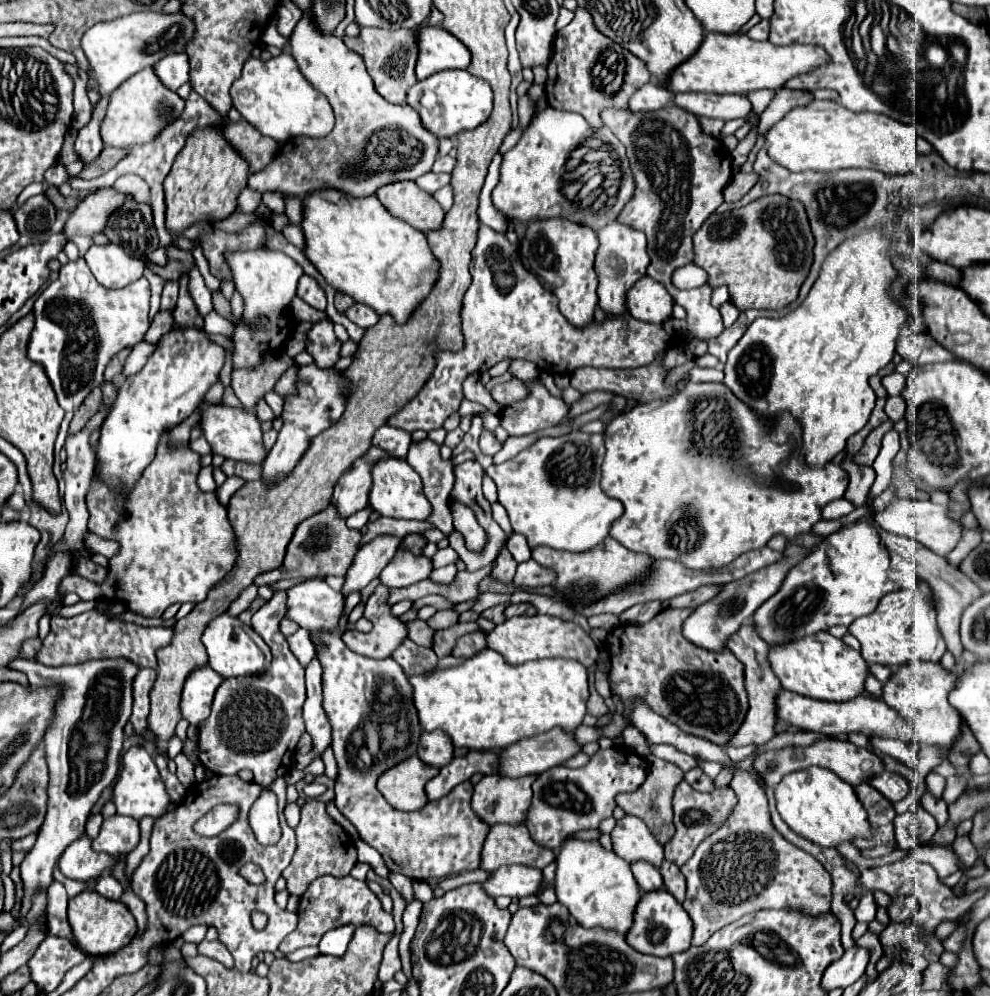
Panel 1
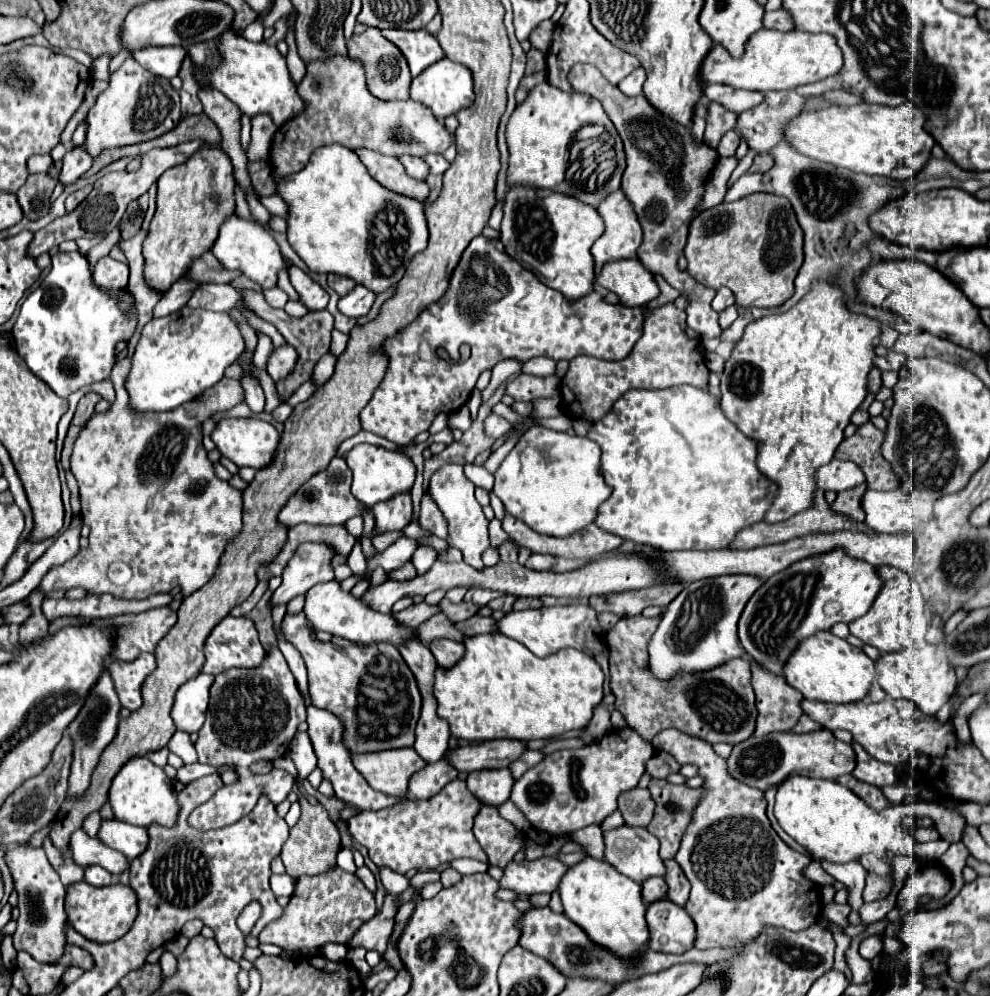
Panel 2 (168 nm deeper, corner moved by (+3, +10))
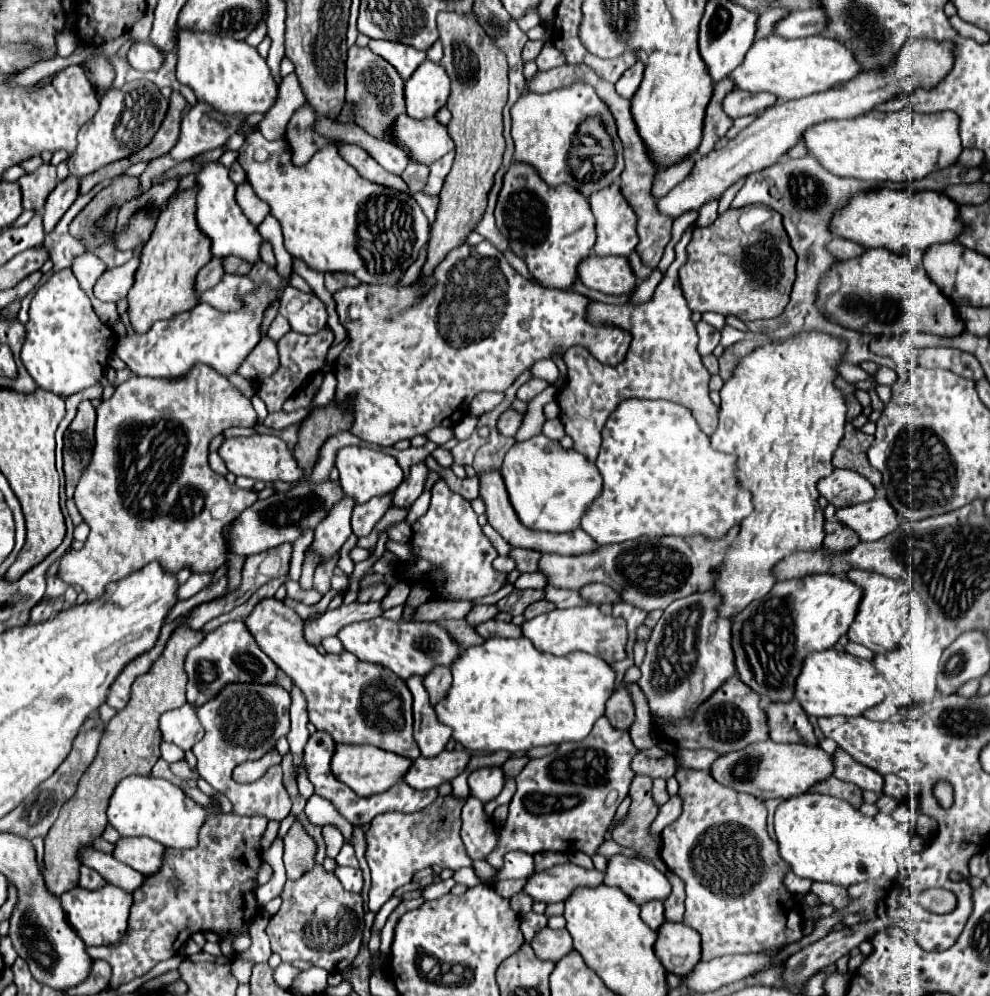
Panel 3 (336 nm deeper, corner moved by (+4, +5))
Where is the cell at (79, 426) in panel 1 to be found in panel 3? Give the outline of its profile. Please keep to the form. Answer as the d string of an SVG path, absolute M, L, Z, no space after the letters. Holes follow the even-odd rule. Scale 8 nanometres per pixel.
M90 401L78 405L78 413L64 433L64 475L66 475L66 495L72 499L74 489L90 463L94 449L94 421L96 411Z

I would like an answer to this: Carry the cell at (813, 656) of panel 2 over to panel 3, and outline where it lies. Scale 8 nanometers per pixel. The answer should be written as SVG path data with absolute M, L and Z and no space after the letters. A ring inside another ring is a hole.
M826 649L806 657L802 673L796 681L796 701L814 717L856 717L866 709L882 703L888 695L888 681L874 669L872 661L858 659L846 651Z

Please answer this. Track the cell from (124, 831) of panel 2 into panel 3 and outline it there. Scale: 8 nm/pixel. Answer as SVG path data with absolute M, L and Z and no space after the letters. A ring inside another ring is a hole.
M122 837L116 843L114 857L148 877L150 873L158 873L162 867L164 851L166 847L162 847L158 841L146 837Z

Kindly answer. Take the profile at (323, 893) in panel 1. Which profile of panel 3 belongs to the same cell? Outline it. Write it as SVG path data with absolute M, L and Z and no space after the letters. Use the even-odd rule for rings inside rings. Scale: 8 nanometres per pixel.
M316 865L300 879L286 881L280 897L282 907L268 925L272 951L278 953L284 963L302 959L328 973L344 971L362 945L364 907L360 893L346 891L332 871L324 871L322 865Z

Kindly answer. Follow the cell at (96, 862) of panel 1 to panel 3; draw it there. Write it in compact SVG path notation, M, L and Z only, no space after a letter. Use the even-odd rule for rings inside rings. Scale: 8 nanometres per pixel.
M82 849L82 863L96 869L110 885L116 885L128 893L132 893L134 889L138 889L138 885L142 885L144 881L144 875L130 869L128 865L116 861L112 855L106 855L106 853L100 853L96 849Z

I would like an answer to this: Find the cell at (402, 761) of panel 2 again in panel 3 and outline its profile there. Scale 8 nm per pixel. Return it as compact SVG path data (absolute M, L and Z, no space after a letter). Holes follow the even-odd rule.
M338 743L334 757L330 761L330 769L338 777L338 781L346 783L360 797L384 793L386 789L390 789L392 785L396 785L402 779L402 775L406 773L408 767L410 767L410 759L376 749L372 745L342 745L342 743Z

